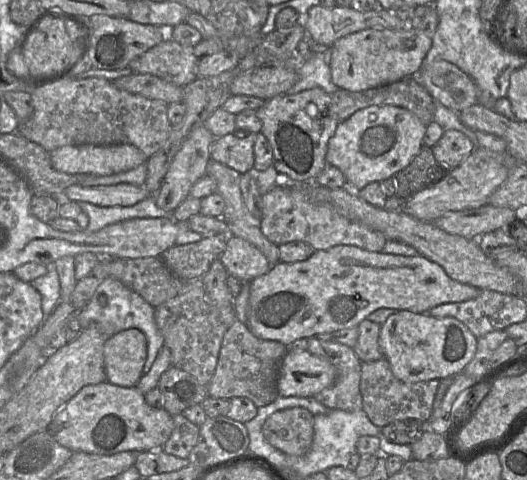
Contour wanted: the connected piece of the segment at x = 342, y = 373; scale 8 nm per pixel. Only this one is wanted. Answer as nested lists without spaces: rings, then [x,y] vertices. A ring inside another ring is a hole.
[[[311,337],[307,342],[309,353],[324,358],[337,370],[332,386],[317,393],[314,398],[329,409],[357,411],[362,409],[360,392],[361,363],[353,348]]]

